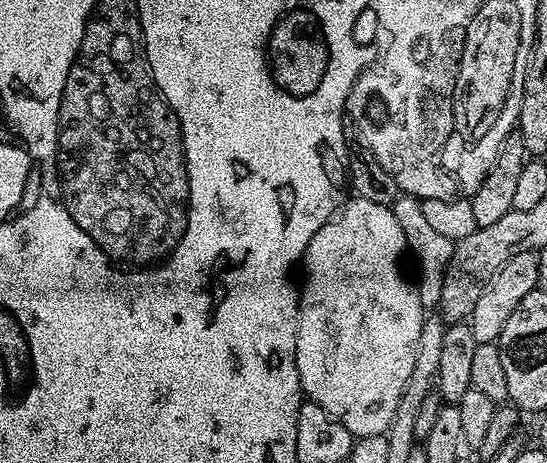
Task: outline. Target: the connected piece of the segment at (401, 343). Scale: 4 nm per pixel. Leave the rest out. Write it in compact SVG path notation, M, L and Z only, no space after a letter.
M353 196L345 200L336 211L336 216L331 217L310 239L302 258L302 269L304 265L304 285L299 286L300 295L300 318L298 319L298 339L296 340L296 366L300 376L300 387L303 396L307 400L314 402L326 415L330 415L346 431L352 433L353 438L369 437L379 433L387 434L390 423L394 419L394 411L398 411L398 403L406 396L407 385L412 381L414 371L414 355L418 351L418 335L422 335L422 323L424 322L426 311L416 294L415 284L411 280L404 278L404 269L400 266L400 260L406 257L406 246L402 235L402 226L398 224L398 219L394 219L391 208L377 201L371 201L365 197Z

